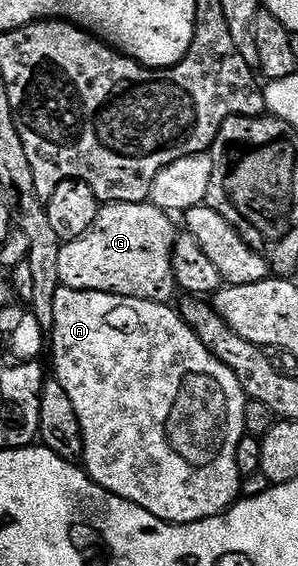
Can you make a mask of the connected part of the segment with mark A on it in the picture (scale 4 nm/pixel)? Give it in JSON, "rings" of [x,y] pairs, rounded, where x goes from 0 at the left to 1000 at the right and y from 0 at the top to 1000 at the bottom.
{"rings":[[[205,505],[181,525],[181,581],[168,590],[168,627],[174,641],[188,647],[181,666],[221,687],[235,710],[248,714],[248,730],[262,730],[262,744],[275,751],[282,774],[279,830],[292,832],[326,857],[490,899],[490,906],[517,906],[560,924],[661,924],[762,903],[782,889],[795,887],[812,867],[812,841],[799,829],[792,802],[799,786],[819,767],[819,714],[826,700],[799,666],[785,666],[779,654],[732,631],[705,624],[691,610],[638,581],[601,548],[581,546],[564,535],[520,535],[500,528],[453,528],[372,521],[339,514],[252,514],[232,507]]]}

